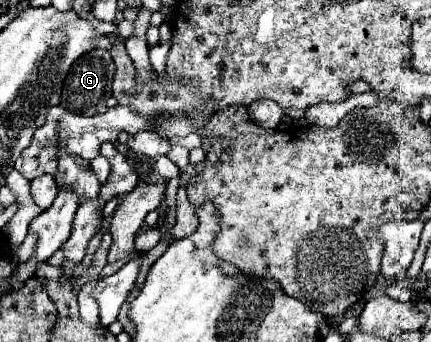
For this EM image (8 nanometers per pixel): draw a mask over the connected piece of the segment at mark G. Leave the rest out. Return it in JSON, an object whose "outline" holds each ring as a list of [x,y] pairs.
{"outline":[[[93,49],[89,53],[81,55],[71,65],[71,69],[65,77],[65,85],[63,85],[63,93],[61,93],[61,107],[65,107],[67,111],[77,111],[81,115],[103,113],[107,109],[105,101],[107,101],[107,97],[111,97],[113,75],[115,75],[115,65],[113,65],[109,51]]]}

